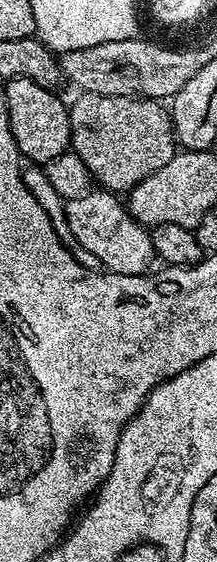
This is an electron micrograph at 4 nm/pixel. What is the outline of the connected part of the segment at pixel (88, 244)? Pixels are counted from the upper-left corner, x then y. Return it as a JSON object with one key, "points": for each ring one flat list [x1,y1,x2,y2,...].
{"points":[[101,187,91,188,76,199,66,201,68,227,65,232,74,236,73,244,78,244,88,256,95,257,103,270,120,275,143,275,156,261,150,229,139,223,129,208,118,201,121,201,119,194]]}

